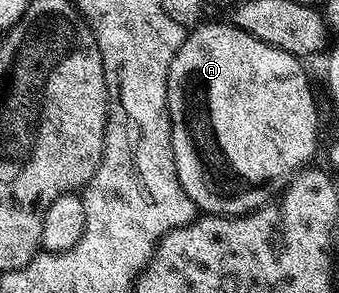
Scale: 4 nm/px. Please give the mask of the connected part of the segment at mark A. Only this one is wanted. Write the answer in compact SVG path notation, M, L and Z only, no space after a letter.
M204 21L188 33L187 39L181 44L177 56L173 56L173 64L169 68L167 77L167 111L171 121L171 143L173 144L173 160L177 168L177 176L181 180L181 188L193 200L193 204L204 215L222 214L224 216L238 216L252 210L258 210L268 201L271 193L274 195L280 189L278 178L286 179L294 175L300 168L306 167L307 162L315 154L319 146L319 116L315 108L315 96L311 92L311 82L303 71L304 63L294 54L285 52L281 48L273 48L273 44L265 44L257 40L249 32L245 32L230 21Z

